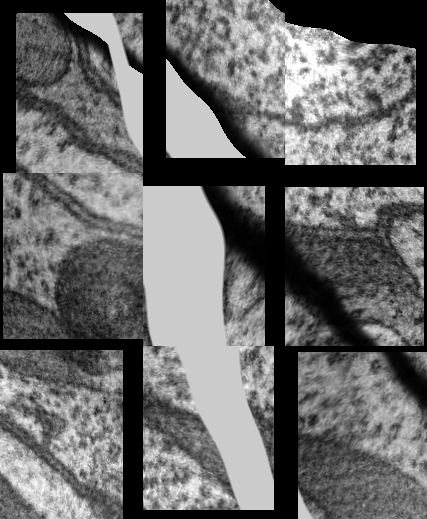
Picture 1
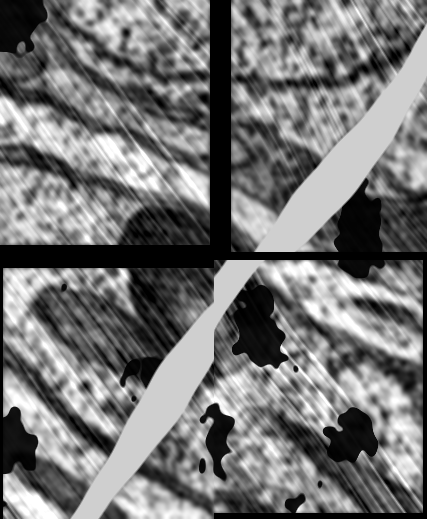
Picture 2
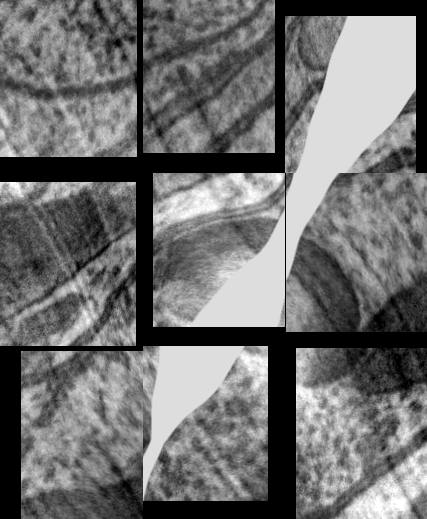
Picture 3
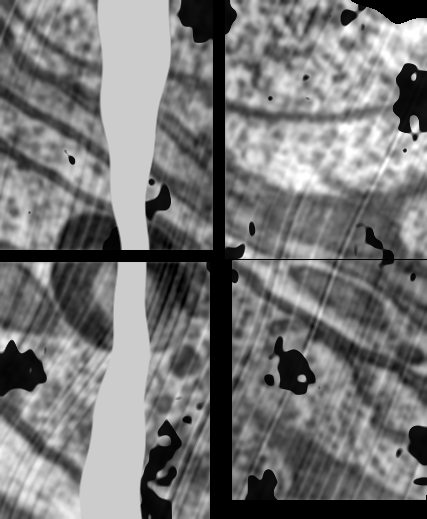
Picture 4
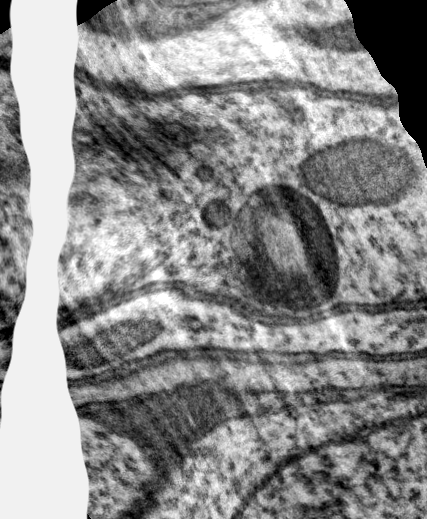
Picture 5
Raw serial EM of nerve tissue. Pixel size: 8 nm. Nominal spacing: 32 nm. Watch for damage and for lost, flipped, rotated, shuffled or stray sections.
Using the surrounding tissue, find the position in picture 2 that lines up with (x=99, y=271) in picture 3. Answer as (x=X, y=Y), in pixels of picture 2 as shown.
(x=317, y=277)

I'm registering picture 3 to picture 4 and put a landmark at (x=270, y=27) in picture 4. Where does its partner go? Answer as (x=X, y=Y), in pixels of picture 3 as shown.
(x=99, y=4)

